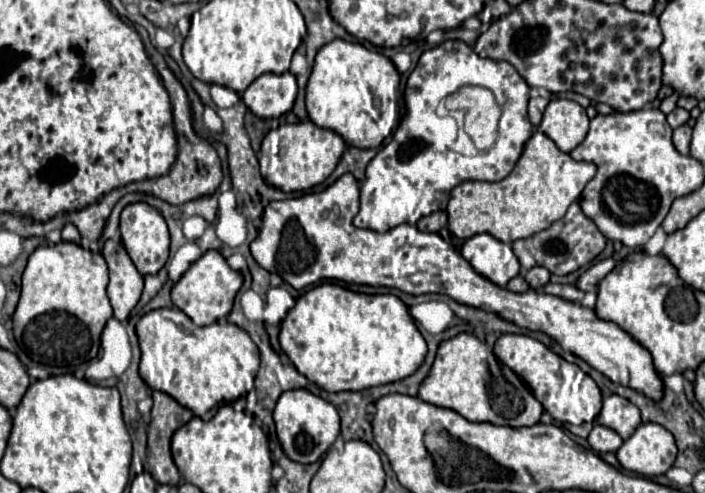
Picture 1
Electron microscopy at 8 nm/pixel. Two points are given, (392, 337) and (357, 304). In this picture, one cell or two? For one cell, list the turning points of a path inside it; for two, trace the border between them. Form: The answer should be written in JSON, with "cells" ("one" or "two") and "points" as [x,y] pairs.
{"cells":"one","points":[[358,327]]}

